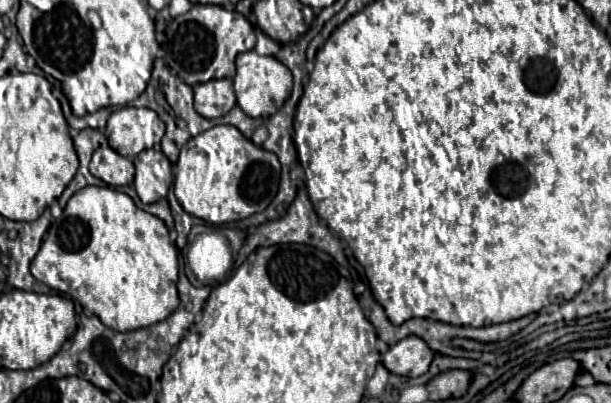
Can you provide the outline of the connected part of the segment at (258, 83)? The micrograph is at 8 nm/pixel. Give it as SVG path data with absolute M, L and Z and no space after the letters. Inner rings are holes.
M249 50L237 56L237 74L233 78L233 84L237 104L245 114L251 118L269 118L269 114L275 114L287 100L289 90L293 88L293 76L273 56L259 56L255 50Z

